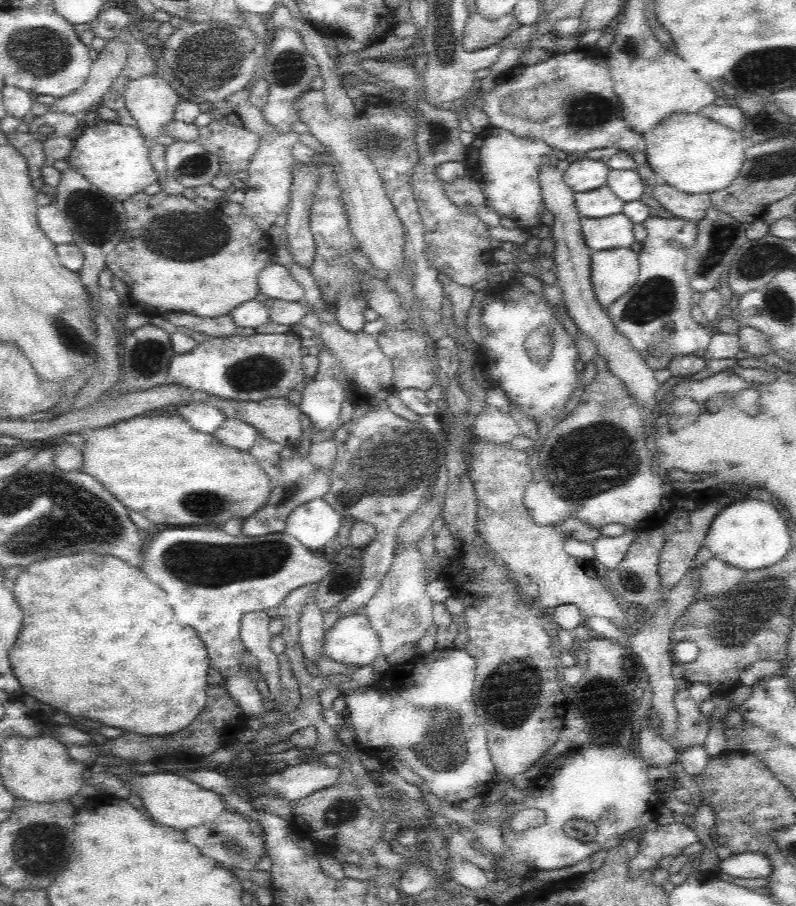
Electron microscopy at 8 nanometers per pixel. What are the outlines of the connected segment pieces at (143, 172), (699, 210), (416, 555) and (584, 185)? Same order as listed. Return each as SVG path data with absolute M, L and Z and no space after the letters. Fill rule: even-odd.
M94 120L94 124L80 134L78 140L73 140L66 162L102 192L123 201L158 181L159 176L149 159L150 141L134 125Z
M658 181L652 189L656 200L662 204L663 208L678 218L686 218L686 220L696 218L698 221L700 218L704 218L706 210L712 207L708 193L686 194L661 181Z
M417 545L396 546L396 554L392 560L384 580L374 597L364 606L372 628L378 633L381 654L391 654L404 644L416 644L424 636L428 626L433 625L433 601L427 596L428 570L420 555Z
M582 158L572 162L568 170L561 170L563 179L574 192L596 190L607 182L608 165L603 161Z

